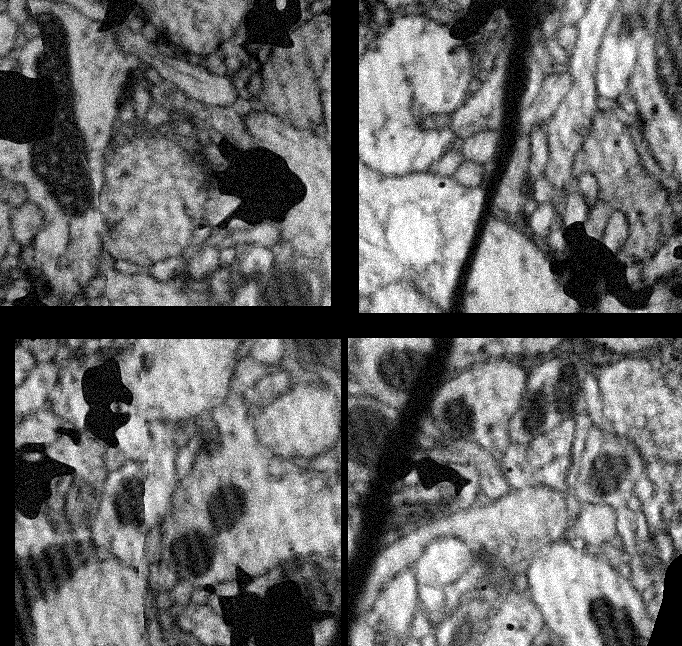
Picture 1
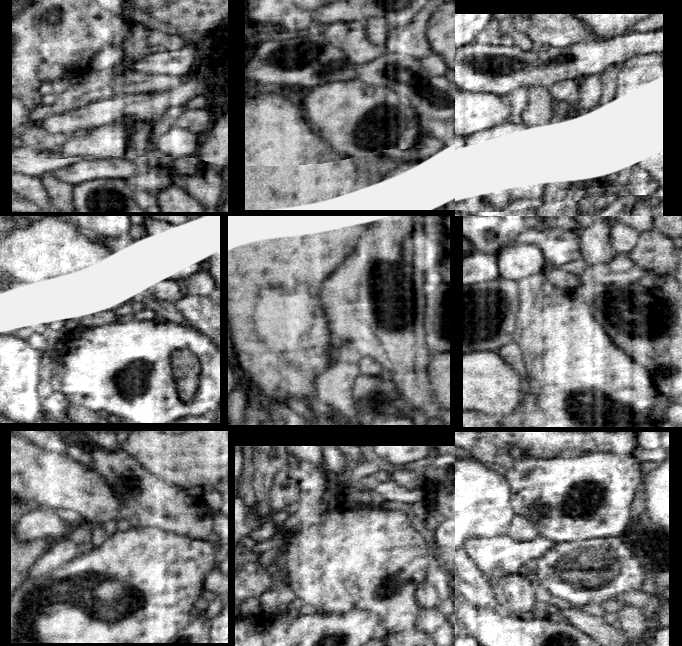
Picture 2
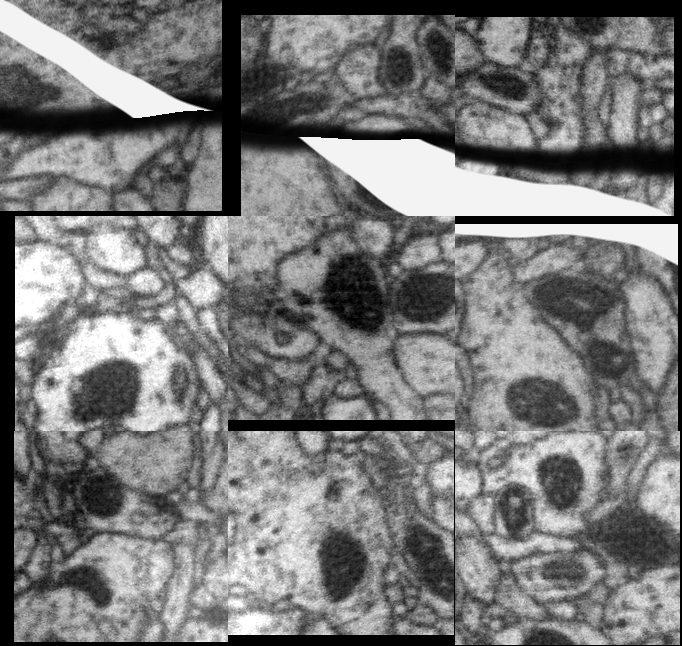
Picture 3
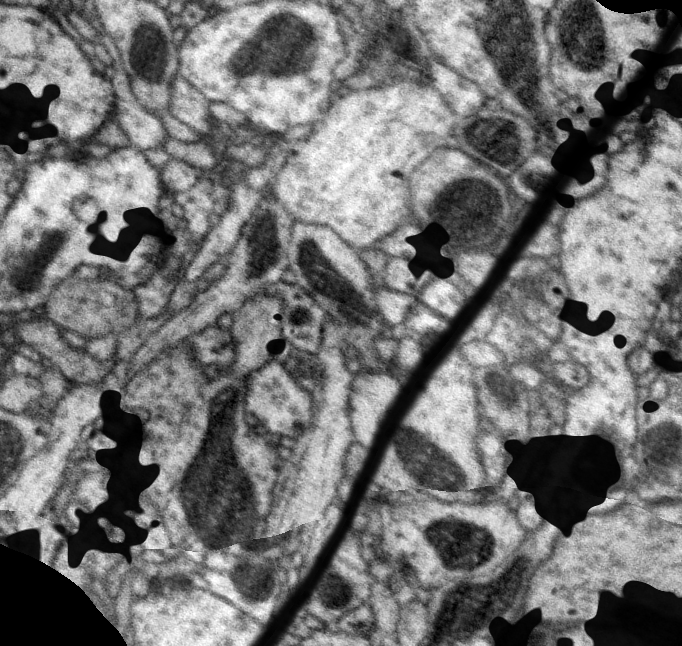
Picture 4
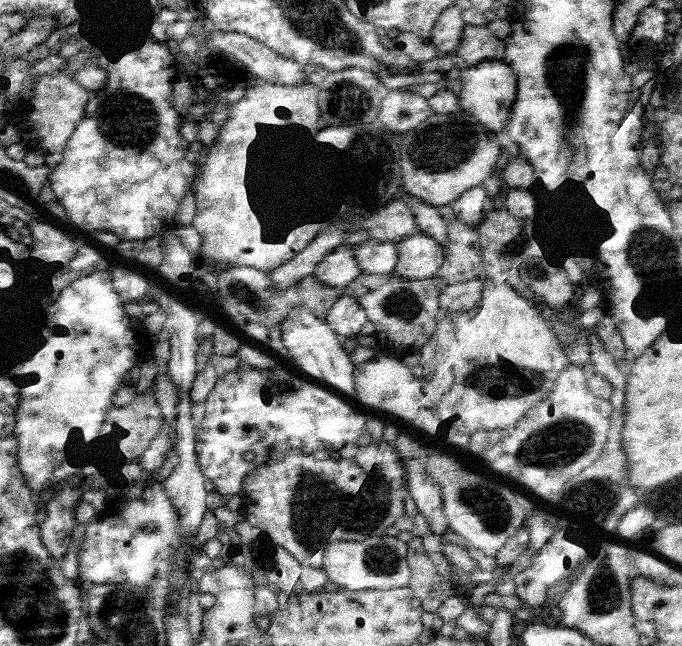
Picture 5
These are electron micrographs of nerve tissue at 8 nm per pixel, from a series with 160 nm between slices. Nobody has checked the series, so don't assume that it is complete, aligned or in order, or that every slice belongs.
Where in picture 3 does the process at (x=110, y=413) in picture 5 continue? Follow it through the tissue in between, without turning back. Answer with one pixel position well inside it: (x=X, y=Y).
(x=156, y=464)

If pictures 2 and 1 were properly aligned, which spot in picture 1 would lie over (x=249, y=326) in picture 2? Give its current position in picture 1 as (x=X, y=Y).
(x=420, y=197)

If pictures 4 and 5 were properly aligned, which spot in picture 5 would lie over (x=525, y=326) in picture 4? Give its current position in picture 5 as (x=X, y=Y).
(x=519, y=239)

